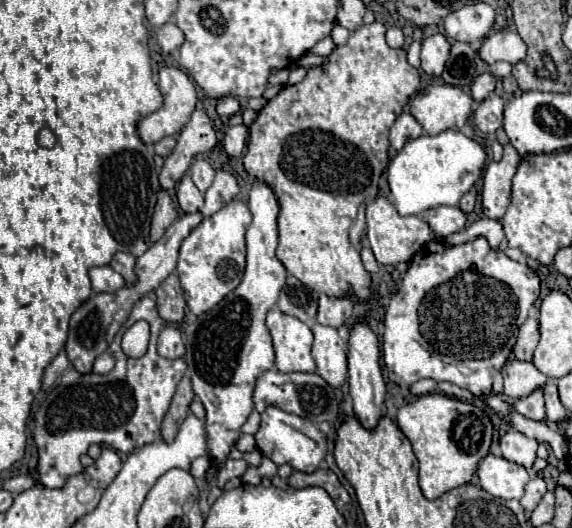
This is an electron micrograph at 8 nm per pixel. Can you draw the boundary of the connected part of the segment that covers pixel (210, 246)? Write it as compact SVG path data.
M232 200L220 212L208 216L202 224L198 224L182 242L176 270L184 290L184 300L196 316L212 310L226 294L230 294L240 284L246 260L244 234L250 222L252 214L248 206L240 200Z

